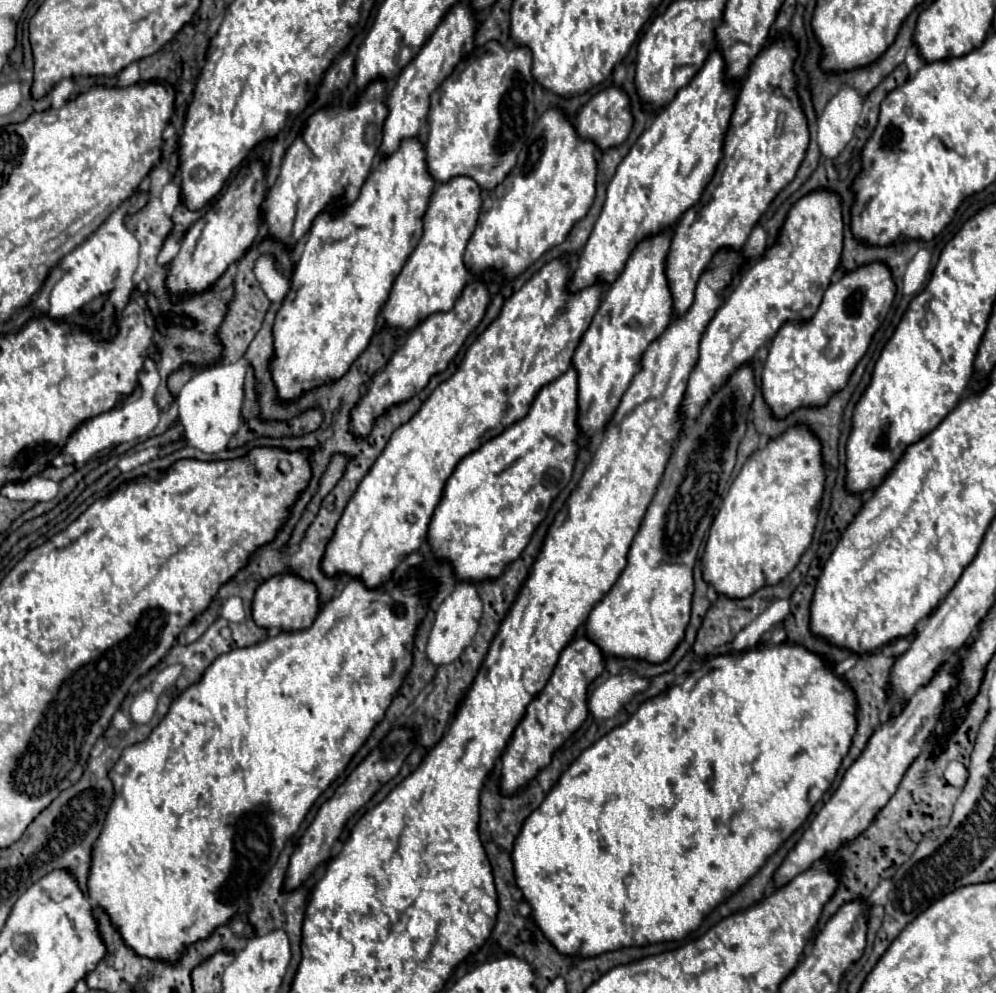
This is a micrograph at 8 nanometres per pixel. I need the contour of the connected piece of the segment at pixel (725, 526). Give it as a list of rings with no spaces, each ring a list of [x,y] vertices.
[[[789,428],[779,438],[769,440],[763,450],[757,450],[753,456],[749,456],[727,496],[723,498],[723,504],[713,520],[713,528],[709,530],[705,552],[701,556],[703,580],[713,586],[717,594],[727,598],[747,598],[763,586],[779,584],[797,566],[801,554],[813,540],[823,484],[825,474],[821,464],[821,442],[809,428]]]

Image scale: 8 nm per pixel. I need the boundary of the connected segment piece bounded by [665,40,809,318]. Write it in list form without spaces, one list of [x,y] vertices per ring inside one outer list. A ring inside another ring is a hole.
[[[781,40],[761,50],[753,60],[725,132],[723,158],[717,164],[715,176],[707,184],[699,204],[689,208],[673,228],[665,276],[673,294],[675,318],[685,314],[691,306],[697,280],[711,264],[711,258],[719,250],[743,250],[753,226],[767,212],[771,200],[795,178],[805,158],[809,130],[795,94],[795,56],[795,44]]]

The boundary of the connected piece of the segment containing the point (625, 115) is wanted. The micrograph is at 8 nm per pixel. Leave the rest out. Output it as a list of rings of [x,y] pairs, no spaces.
[[[605,88],[595,94],[575,116],[575,130],[591,138],[599,150],[621,146],[629,136],[633,116],[629,98],[621,88]]]

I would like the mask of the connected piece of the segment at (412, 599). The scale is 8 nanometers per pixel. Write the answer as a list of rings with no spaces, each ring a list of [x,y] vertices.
[[[357,578],[349,580],[343,592],[335,596],[329,604],[325,604],[325,608],[317,614],[315,622],[307,630],[279,632],[275,638],[265,638],[263,642],[253,644],[249,648],[237,648],[229,654],[219,656],[203,672],[199,682],[191,684],[171,702],[167,716],[159,722],[157,728],[153,728],[147,740],[127,746],[121,752],[117,764],[109,770],[109,780],[113,784],[115,796],[107,810],[107,822],[103,824],[103,830],[91,850],[87,892],[89,898],[93,898],[105,910],[111,924],[119,930],[123,942],[127,942],[127,946],[131,946],[135,954],[143,958],[163,958],[163,962],[177,962],[179,950],[199,940],[207,940],[215,932],[215,928],[235,918],[239,908],[245,902],[249,902],[249,894],[259,886],[259,882],[277,862],[277,856],[283,850],[285,840],[297,832],[313,802],[329,788],[333,780],[337,780],[345,772],[349,760],[365,744],[373,726],[383,718],[387,706],[391,704],[405,674],[411,668],[415,630],[421,618],[425,616],[427,602],[431,596],[433,586],[417,580],[397,584],[395,590],[389,594],[383,588],[367,590]]]

